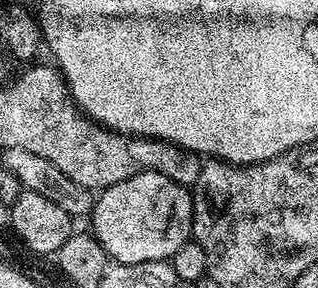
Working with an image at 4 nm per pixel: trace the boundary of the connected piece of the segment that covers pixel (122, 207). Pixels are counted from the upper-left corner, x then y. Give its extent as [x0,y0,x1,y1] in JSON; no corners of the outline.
[90,171,193,263]

